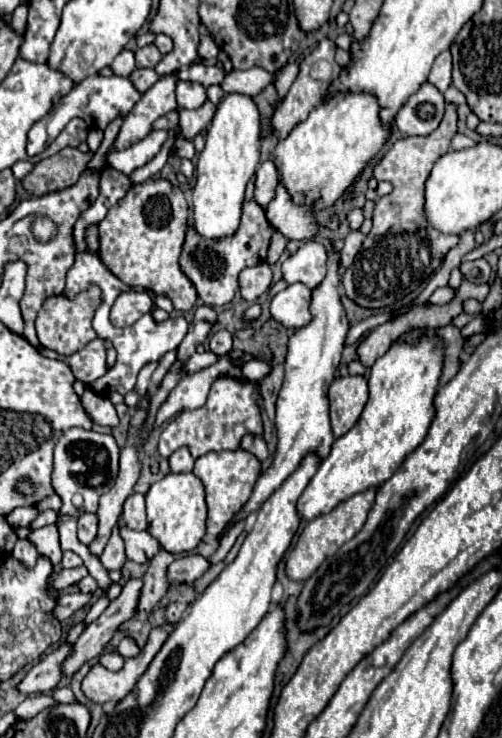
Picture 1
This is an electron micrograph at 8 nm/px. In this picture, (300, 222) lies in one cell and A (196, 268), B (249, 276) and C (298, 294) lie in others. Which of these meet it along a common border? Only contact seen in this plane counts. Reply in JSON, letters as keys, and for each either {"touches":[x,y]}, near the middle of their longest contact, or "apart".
{"A":{"touches":[268,219]},"B":"apart","C":"apart"}

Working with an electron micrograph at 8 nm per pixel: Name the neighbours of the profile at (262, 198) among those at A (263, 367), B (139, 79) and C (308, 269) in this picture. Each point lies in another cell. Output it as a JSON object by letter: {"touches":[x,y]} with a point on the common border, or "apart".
{"A":"apart","B":"apart","C":"apart"}

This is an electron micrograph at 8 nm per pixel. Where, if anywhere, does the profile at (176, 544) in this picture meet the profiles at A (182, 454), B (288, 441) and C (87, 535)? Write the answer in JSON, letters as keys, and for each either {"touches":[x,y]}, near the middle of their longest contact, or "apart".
{"A":{"touches":[181,472]},"B":"apart","C":"apart"}

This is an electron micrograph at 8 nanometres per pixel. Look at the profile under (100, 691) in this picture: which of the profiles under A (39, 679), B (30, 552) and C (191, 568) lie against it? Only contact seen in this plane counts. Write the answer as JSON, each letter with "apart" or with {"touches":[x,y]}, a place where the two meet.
{"A":"apart","B":"apart","C":"apart"}

